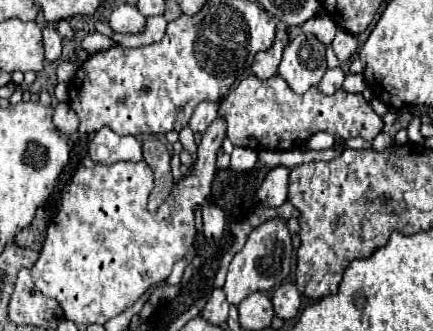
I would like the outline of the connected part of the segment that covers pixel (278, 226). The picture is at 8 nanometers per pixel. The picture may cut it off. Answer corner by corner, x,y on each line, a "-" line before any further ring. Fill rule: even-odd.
273,217
259,227
255,227
247,235
247,243
243,249
233,257
229,263
227,271
227,281
225,281
225,293
227,301
231,305
239,305
249,293
255,291
269,291
275,285
281,285
285,277
289,275
289,265
291,265
291,255
293,255
293,245
291,245
291,233
287,229
287,221
283,217

